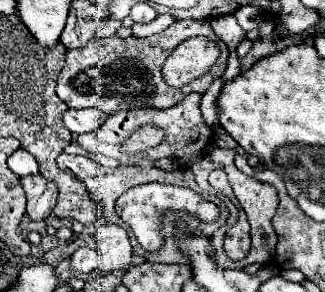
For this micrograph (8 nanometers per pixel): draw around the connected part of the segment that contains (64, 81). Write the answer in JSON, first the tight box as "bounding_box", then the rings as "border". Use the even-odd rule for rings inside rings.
{"bounding_box":[57,21,227,115],"border":[[[175,21],[171,27],[167,27],[159,35],[151,35],[147,39],[137,39],[137,37],[127,37],[119,39],[117,35],[107,37],[107,39],[91,39],[85,47],[81,49],[71,49],[67,51],[67,61],[65,67],[59,73],[57,79],[57,95],[71,107],[71,109],[85,109],[85,107],[97,107],[107,115],[113,115],[117,111],[129,111],[129,109],[169,109],[175,107],[185,95],[197,91],[205,93],[209,85],[215,81],[215,77],[221,77],[225,71],[225,61],[227,61],[227,45],[215,35],[209,23],[197,23],[197,21]],[[203,35],[219,43],[221,54],[217,60],[217,65],[209,69],[207,75],[201,79],[195,79],[193,83],[173,89],[167,87],[163,81],[161,67],[165,63],[165,57],[187,37]]]}

